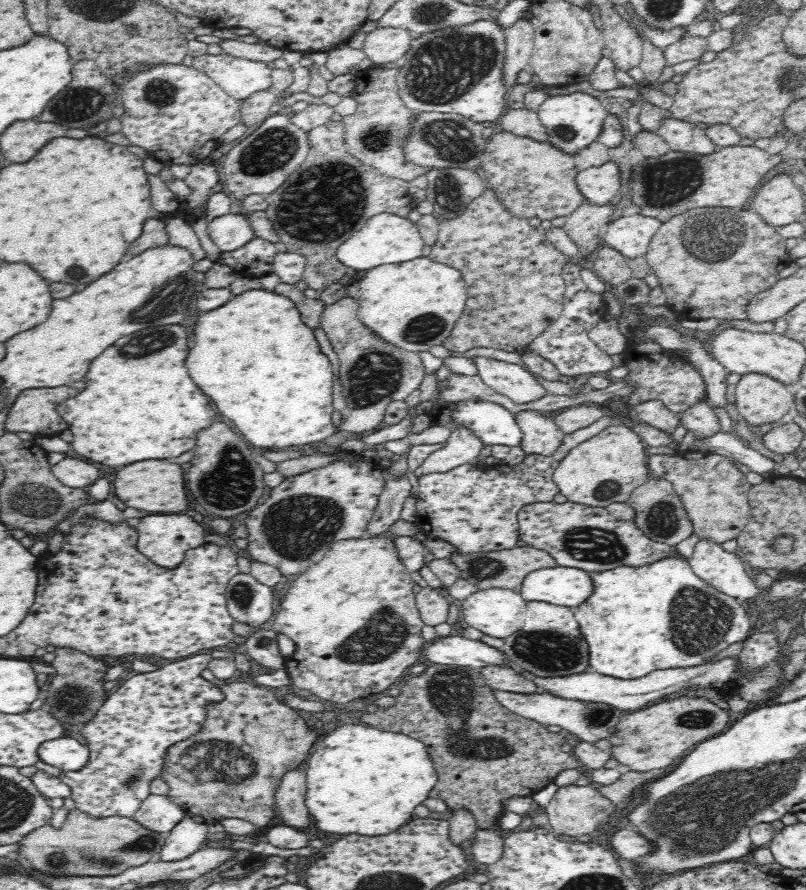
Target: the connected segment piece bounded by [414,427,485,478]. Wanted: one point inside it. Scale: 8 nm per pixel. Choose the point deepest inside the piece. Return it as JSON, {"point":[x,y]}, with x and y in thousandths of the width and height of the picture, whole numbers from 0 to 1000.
{"point":[573,502]}

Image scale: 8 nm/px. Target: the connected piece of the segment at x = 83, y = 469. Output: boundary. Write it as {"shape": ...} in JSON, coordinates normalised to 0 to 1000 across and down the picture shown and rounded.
{"shape":[[[81,513],[68,524],[63,524],[63,529],[77,544],[87,548],[107,549],[124,537],[122,526],[94,515]]]}

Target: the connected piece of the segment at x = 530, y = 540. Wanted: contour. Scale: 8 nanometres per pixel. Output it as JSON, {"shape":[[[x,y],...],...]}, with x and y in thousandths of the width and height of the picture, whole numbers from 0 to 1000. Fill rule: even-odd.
{"shape":[[[707,563],[696,566],[666,564],[648,570],[641,584],[645,607],[655,613],[680,620],[692,636],[739,643],[767,636],[793,637],[835,624],[835,615],[806,607],[789,592],[787,584],[766,583],[754,575],[753,570],[727,569]]]}

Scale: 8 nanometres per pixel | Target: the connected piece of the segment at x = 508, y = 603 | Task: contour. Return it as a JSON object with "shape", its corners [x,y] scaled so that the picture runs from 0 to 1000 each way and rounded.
{"shape":[[[629,661],[593,662],[569,676],[576,699],[596,710],[628,717],[648,706],[655,689],[654,674],[646,666]]]}

